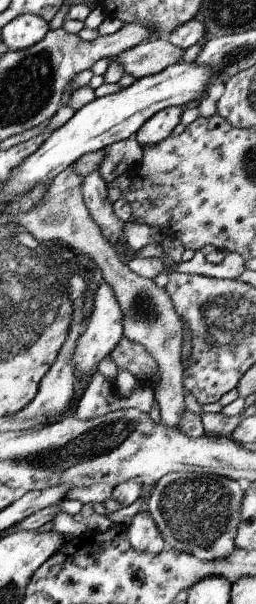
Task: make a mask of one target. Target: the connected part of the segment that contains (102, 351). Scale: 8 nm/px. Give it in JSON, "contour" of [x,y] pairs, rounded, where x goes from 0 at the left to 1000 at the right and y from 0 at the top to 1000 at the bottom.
{"contour":[[[406,469],[363,482],[371,488],[367,513],[352,523],[336,548],[313,553],[313,558],[301,561],[285,588],[293,623],[301,624],[313,618],[340,618],[348,621],[348,627],[355,627],[367,616],[383,616],[383,601],[391,601],[414,588],[430,588],[438,584],[449,571],[469,565],[469,561],[477,561],[484,548],[484,517],[461,502],[441,475]]]}

